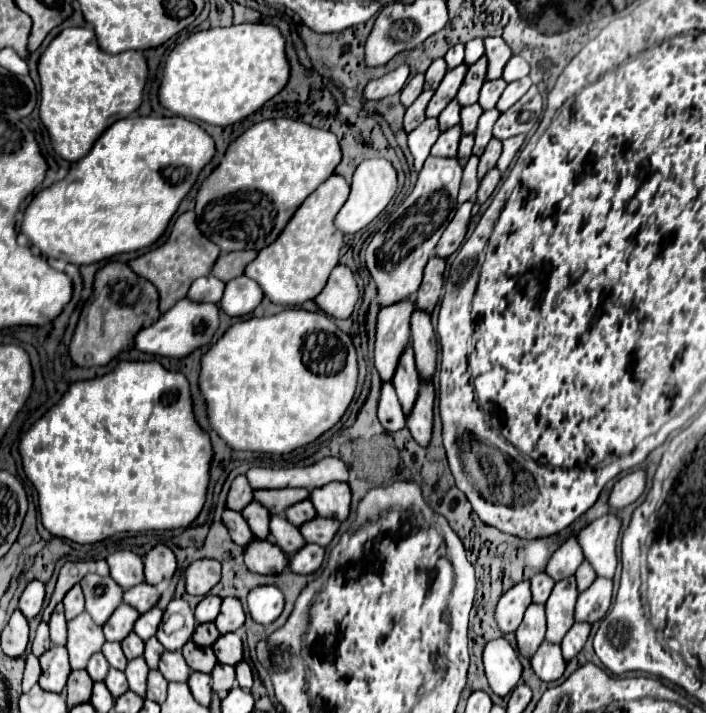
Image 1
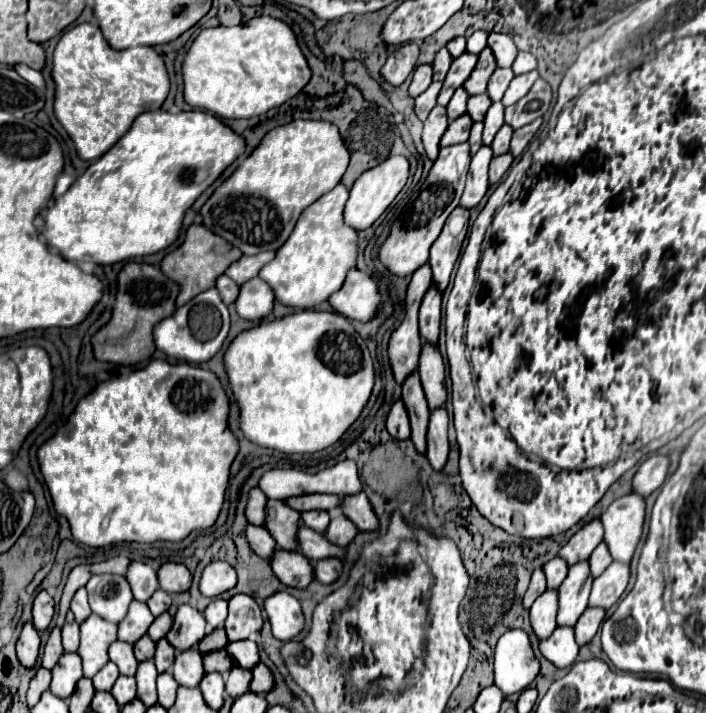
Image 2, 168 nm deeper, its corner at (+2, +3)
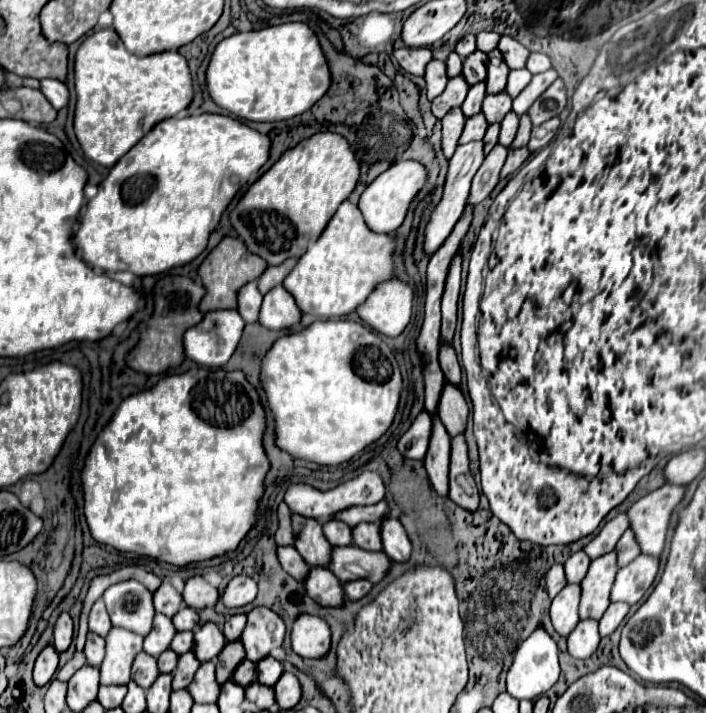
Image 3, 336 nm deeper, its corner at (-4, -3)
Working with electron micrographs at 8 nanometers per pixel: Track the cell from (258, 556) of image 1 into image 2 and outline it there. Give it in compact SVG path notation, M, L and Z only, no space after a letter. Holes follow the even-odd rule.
M276 549L272 559L270 559L270 567L272 567L274 575L288 587L304 589L314 579L312 565L298 551Z

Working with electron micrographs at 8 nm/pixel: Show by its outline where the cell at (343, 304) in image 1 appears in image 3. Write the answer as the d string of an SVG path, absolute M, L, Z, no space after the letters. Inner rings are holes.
M402 281L380 283L374 293L358 307L358 315L378 333L398 337L412 317L412 287Z

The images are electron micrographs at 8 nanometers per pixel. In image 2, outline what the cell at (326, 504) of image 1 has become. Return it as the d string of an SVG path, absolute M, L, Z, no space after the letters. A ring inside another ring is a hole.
M354 493L350 497L340 497L340 511L358 525L360 531L372 531L376 529L378 521L376 515L366 499L364 493Z

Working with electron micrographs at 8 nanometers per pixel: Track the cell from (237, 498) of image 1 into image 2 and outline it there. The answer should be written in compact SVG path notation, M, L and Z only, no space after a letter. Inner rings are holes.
M256 487L256 489L250 489L248 493L248 503L246 503L246 519L252 523L252 525L264 525L264 505L266 505L266 495Z

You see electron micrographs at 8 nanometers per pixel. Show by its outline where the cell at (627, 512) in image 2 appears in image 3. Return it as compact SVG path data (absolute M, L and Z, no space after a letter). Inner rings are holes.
M666 483L628 509L630 529L636 533L642 553L660 555L664 551L672 513L678 509L684 495L686 485Z

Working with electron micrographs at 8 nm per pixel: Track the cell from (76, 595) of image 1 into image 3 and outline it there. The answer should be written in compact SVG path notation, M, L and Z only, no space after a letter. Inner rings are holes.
M98 599L90 611L90 631L100 635L100 637L106 637L108 631L110 631L112 623L110 623L110 615L104 607L104 601Z

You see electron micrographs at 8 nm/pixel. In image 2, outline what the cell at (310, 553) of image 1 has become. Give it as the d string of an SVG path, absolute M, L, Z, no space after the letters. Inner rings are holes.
M326 557L314 563L314 579L320 583L332 583L342 571L342 563L336 557Z

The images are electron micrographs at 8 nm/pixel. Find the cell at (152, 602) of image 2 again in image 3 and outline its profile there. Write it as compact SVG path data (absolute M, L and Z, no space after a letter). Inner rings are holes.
M182 607L178 615L172 617L174 625L178 631L194 631L196 625L198 625L198 611L196 609L190 609L190 607Z

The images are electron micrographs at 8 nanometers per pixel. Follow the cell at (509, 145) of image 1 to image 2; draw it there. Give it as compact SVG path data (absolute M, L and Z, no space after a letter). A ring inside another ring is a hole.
M536 119L536 121L532 121L532 123L528 123L528 125L524 125L524 127L520 127L520 129L514 131L512 143L510 143L510 153L512 153L514 157L518 157L518 155L526 149L526 145L530 143L530 139L532 139L534 133L538 131L540 123L542 123L542 119Z

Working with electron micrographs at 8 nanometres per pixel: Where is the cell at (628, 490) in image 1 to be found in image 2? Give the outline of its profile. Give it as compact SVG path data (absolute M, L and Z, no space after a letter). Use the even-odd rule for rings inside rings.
M652 455L648 457L632 477L632 491L636 495L648 497L652 491L656 491L668 475L668 457L664 455Z

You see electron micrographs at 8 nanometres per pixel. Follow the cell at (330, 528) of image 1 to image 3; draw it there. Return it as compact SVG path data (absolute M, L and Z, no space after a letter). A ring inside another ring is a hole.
M360 523L354 527L354 545L366 551L382 551L380 523Z

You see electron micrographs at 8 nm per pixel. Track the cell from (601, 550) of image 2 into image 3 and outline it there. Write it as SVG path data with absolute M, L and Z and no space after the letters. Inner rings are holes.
M626 531L626 533L622 535L622 539L618 541L618 545L616 545L614 551L618 553L618 565L620 565L620 567L624 567L624 565L628 565L632 559L636 559L636 557L640 555L640 551L638 551L638 543L636 543L636 539L634 539L634 531Z

